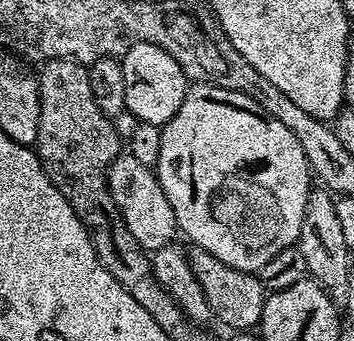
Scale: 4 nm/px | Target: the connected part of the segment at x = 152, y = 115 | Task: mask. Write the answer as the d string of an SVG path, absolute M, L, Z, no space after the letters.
M136 43L122 56L121 69L126 77L126 109L141 123L163 128L170 117L178 113L190 86L190 80L182 73L178 61L158 45Z

